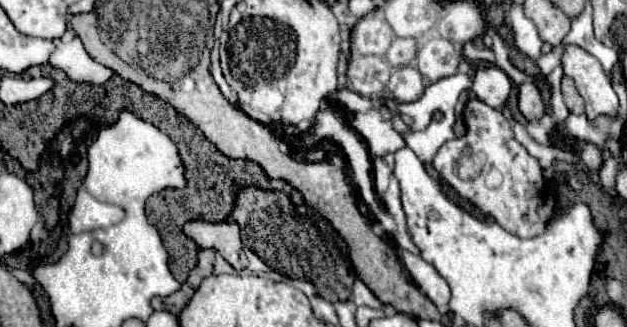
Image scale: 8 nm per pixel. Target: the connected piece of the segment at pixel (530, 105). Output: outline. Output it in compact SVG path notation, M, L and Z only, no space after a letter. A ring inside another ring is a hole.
M527 82L527 84L521 84L521 86L519 86L519 110L521 110L521 114L523 114L529 122L543 118L543 114L545 114L545 104L543 104L543 100L541 100L539 88L537 88L533 82Z

